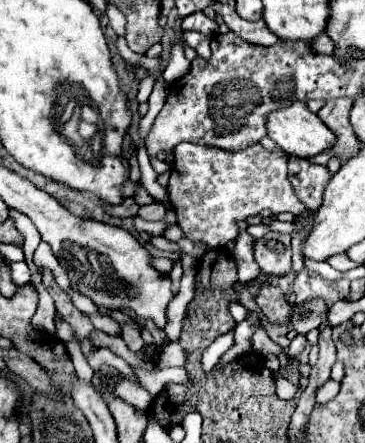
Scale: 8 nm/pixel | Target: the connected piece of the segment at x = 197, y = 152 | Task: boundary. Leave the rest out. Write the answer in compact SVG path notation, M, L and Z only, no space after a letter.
M194 143L176 145L168 193L184 237L218 249L238 235L236 221L244 221L250 215L278 215L282 211L290 211L296 217L302 215L306 207L298 201L288 181L288 159L290 155L284 149L270 151L258 143L236 153Z

